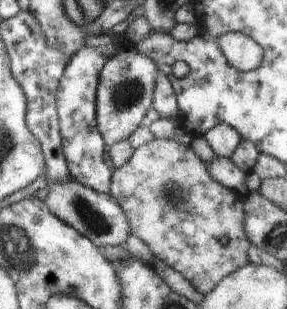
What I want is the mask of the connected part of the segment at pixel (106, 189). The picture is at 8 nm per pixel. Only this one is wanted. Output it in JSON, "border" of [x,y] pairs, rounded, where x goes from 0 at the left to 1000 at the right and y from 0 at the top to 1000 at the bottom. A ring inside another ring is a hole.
{"border":[[[383,136],[369,149],[341,149],[341,155],[300,146],[279,155],[233,201],[195,304],[195,362],[237,557],[244,557],[247,579],[341,625],[383,625],[390,550],[362,524],[369,466],[334,395],[331,350],[341,320],[334,298],[369,194],[383,194],[411,168],[418,162],[404,162],[401,136]]]}

